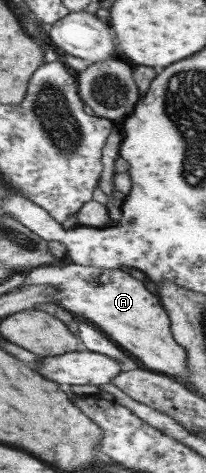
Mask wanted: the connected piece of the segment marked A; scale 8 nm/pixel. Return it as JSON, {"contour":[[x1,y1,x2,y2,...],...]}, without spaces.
{"contour":[[70,264,69,266,44,265,24,271,25,279,19,288,50,285,57,290,58,304,78,318,85,319,104,332,112,341,142,360,150,371,175,378,188,386,186,349,176,342,171,322,158,296,148,292,145,283,132,278,121,269,102,269]]}

